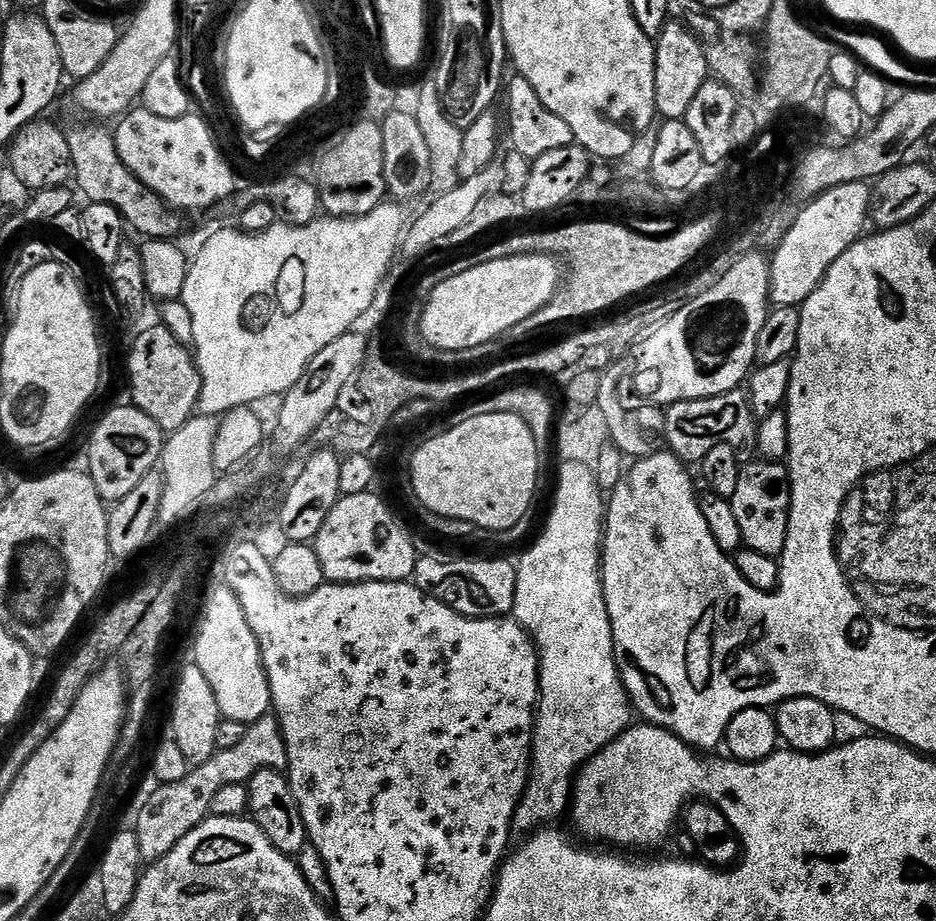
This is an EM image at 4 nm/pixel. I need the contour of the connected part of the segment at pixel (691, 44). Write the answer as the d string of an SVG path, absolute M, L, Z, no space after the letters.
M680 22L665 24L655 37L656 65L654 66L654 98L656 111L664 120L683 120L690 110L690 102L698 90L710 79L704 46L695 32L689 32Z

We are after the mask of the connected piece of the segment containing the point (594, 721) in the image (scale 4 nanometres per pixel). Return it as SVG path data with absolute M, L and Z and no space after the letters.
M570 460L560 464L560 481L556 484L556 501L552 504L552 513L548 516L548 525L544 533L536 540L536 545L525 554L516 564L516 597L511 615L524 627L533 644L538 649L540 657L540 699L536 710L536 726L532 734L532 766L528 773L528 784L516 808L512 819L513 833L531 834L545 826L556 822L560 815L567 813L570 808L570 797L573 795L574 777L586 763L599 754L608 744L614 743L633 723L634 709L620 680L620 672L616 668L616 655L614 654L614 638L610 626L610 614L606 610L606 598L604 597L604 581L602 579L602 537L604 534L604 522L606 519L606 500L602 495L599 484L596 481L596 473L587 463L578 460Z

